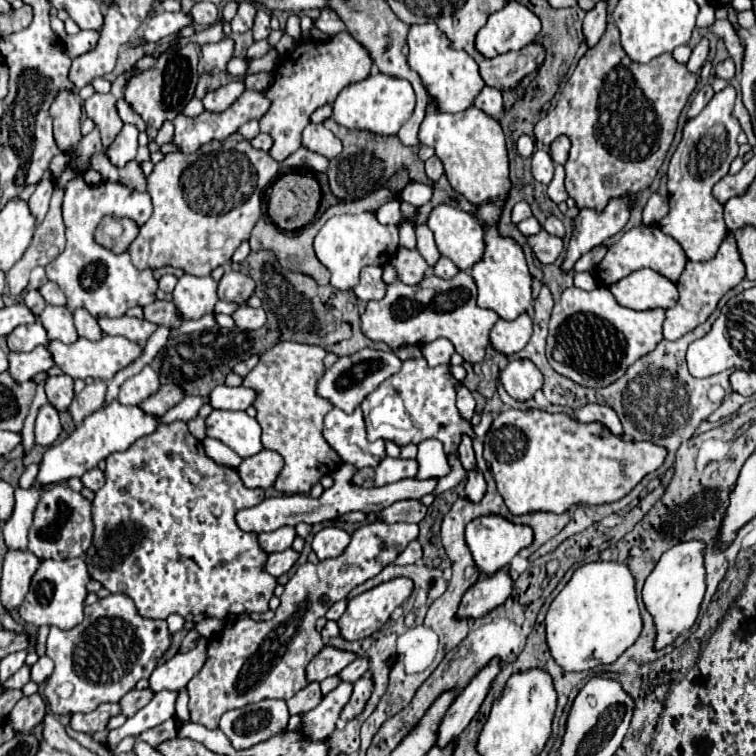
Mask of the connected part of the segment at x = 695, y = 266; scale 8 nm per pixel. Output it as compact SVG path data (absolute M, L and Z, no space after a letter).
M727 233L725 241L721 243L721 247L719 247L719 251L713 259L709 259L709 261L687 261L687 267L677 281L679 301L673 309L667 309L667 319L663 323L665 339L667 341L677 341L685 333L689 333L695 327L699 327L701 323L705 323L709 319L709 315L717 309L719 299L729 289L733 289L737 283L741 283L743 279L745 279L745 265L739 257L735 237L731 233Z

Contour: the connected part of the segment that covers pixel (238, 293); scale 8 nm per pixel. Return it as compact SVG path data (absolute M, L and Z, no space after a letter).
M227 271L219 281L219 299L227 299L231 303L245 303L255 291L255 281L239 271Z

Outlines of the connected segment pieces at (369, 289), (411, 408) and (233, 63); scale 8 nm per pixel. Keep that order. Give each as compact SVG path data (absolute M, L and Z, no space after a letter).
M363 267L361 269L361 283L353 289L355 295L363 301L371 301L371 299L383 299L385 297L385 281L383 281L383 269L381 267Z
M423 357L403 361L401 371L385 379L361 403L361 411L367 427L367 439L369 441L385 439L385 441L393 441L399 447L405 447L409 443L417 445L433 437L445 445L447 455L457 453L457 447L463 435L469 435L471 439L475 439L473 425L461 417L455 405L459 385L461 383L453 377L449 365L429 367Z
M233 57L227 65L227 71L233 73L233 75L245 75L247 73L247 67L249 67L249 61L247 59L237 59Z

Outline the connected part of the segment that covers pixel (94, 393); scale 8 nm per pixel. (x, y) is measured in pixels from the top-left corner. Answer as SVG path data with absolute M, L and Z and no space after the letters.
M93 381L91 385L85 385L85 389L81 393L75 395L75 399L69 407L69 413L75 421L75 425L81 425L87 415L91 415L91 413L95 413L97 409L103 407L105 391L107 391L105 381Z

